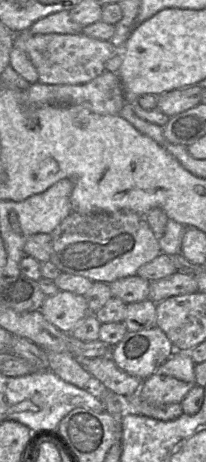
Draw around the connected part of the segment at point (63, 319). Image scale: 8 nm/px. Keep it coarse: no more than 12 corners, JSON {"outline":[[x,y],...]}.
{"outline":[[60,290],[39,311],[70,333],[90,314],[83,295]]}

